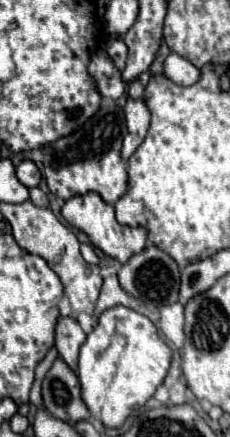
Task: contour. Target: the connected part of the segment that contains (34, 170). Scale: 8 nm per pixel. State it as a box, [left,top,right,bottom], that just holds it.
[16,159,42,189]

